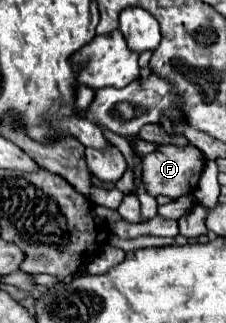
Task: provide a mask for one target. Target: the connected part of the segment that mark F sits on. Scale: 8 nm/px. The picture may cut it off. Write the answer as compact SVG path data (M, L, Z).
M188 144L186 148L176 148L176 146L158 146L156 152L148 154L142 158L142 186L150 196L168 196L168 198L178 198L184 194L192 194L198 186L202 168L204 168L204 156L202 152Z

